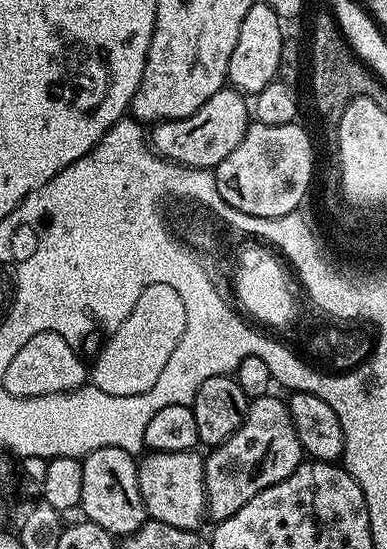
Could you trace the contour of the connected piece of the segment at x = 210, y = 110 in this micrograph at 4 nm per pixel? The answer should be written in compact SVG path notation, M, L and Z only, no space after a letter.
M224 87L213 95L213 99L209 99L209 103L205 103L205 107L193 111L193 115L176 121L158 122L152 133L150 130L149 144L166 161L176 161L178 165L188 165L194 169L214 170L216 165L223 162L225 155L241 143L252 120L248 98L237 89Z

